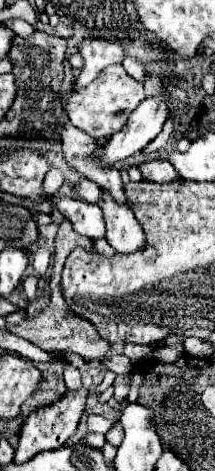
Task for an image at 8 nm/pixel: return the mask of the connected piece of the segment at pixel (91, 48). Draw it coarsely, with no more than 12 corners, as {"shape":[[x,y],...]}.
{"shape":[[84,40],[80,86],[108,64],[122,62],[124,50],[104,40]]}

